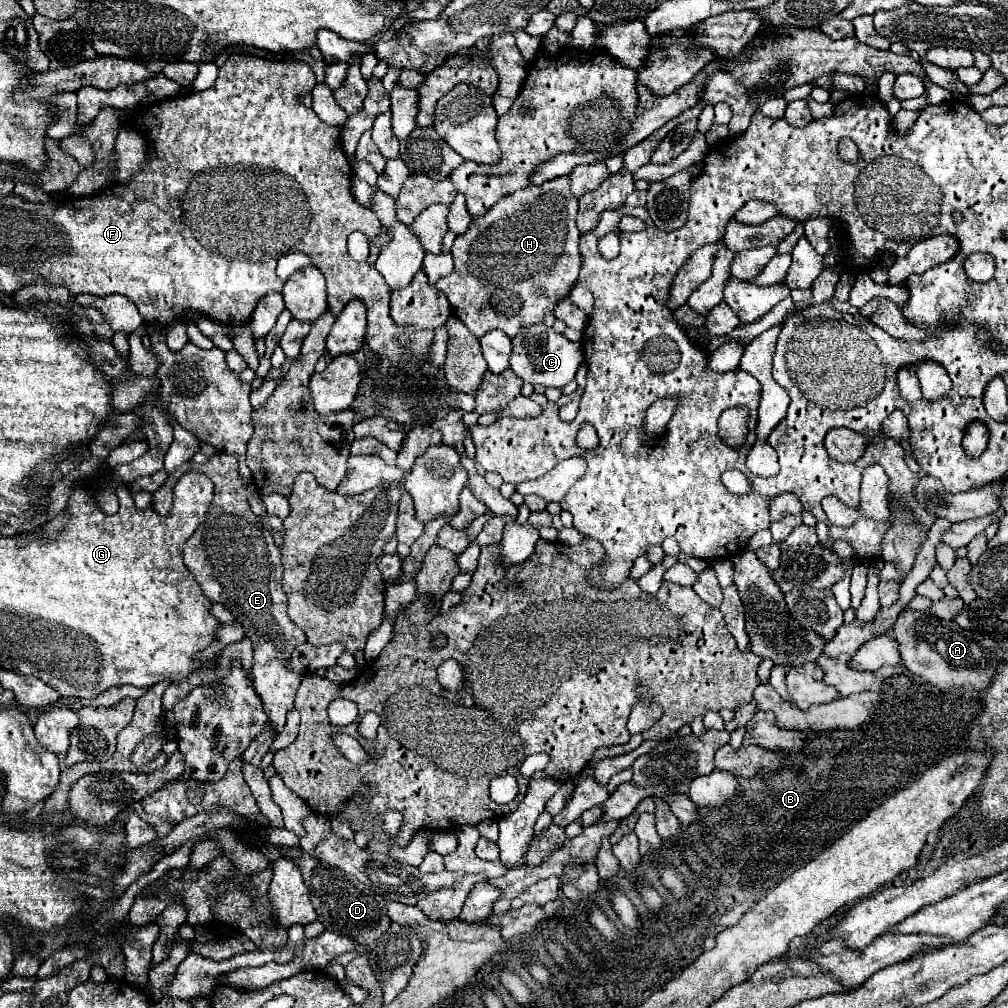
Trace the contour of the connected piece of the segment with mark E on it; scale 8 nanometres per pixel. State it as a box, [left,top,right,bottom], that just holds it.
[183,454,305,734]

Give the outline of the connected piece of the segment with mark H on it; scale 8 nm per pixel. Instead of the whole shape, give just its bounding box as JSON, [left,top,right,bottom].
[435,176,581,338]

